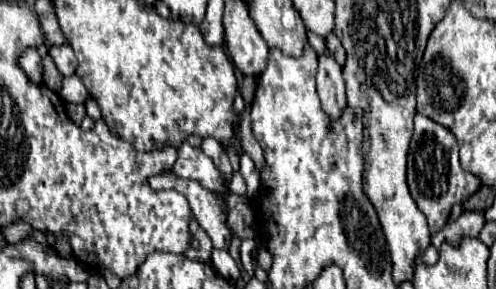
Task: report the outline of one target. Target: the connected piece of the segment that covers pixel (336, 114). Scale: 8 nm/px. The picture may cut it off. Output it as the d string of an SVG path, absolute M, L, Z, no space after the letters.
M322 55L318 59L318 95L324 107L324 113L332 119L340 119L344 107L346 107L346 95L344 95L344 79L342 79L342 67L334 61L330 55Z

